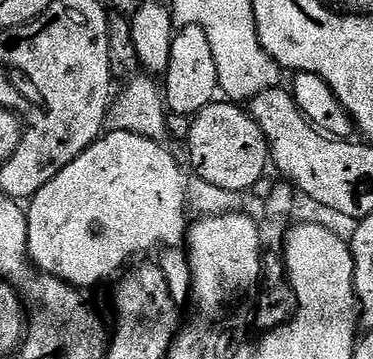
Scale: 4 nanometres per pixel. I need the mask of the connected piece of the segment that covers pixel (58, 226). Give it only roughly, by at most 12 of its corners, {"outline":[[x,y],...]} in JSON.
{"outline":[[98,137],[27,205],[30,261],[89,291],[187,237],[166,146]]}

